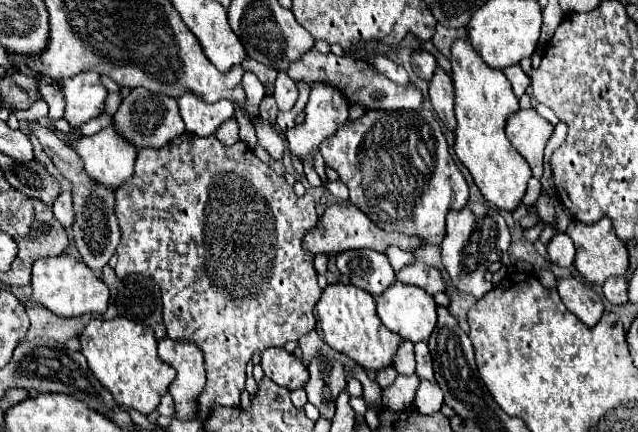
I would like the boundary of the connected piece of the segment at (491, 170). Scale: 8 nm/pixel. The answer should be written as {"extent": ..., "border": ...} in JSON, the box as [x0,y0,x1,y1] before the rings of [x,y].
{"extent":[452,39,532,213],"border":[[[462,39],[452,45],[452,79],[456,91],[454,111],[458,119],[454,153],[470,171],[484,199],[492,207],[512,213],[526,195],[532,171],[528,169],[524,157],[512,149],[504,133],[506,119],[518,111],[518,99],[514,97],[510,81],[502,71],[488,69],[488,65],[474,53],[472,45]]]}

